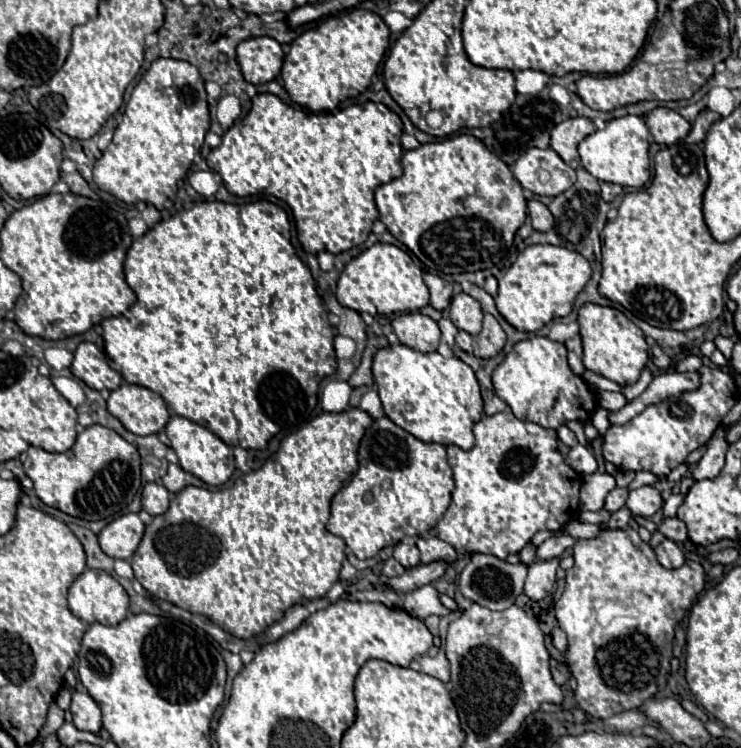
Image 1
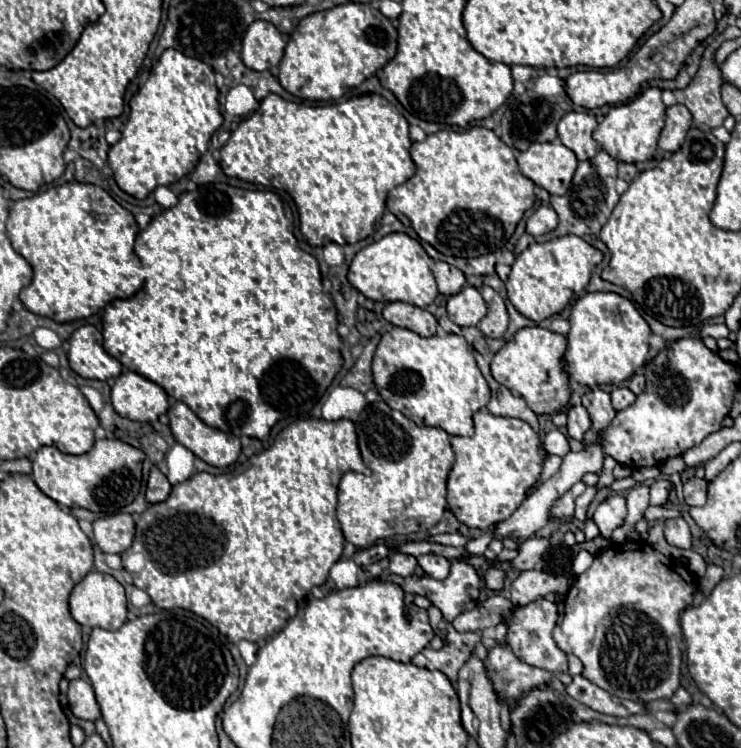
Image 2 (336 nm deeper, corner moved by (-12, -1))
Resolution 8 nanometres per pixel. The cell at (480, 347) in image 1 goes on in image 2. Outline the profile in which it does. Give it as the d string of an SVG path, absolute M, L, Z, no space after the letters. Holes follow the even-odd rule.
M482 286L480 294L488 304L488 314L484 316L484 320L480 320L478 328L488 338L500 338L508 328L508 312L506 312L506 306L504 306L504 300L490 286Z

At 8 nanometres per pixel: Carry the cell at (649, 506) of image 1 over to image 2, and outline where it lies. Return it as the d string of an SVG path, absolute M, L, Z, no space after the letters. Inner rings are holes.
M656 480L650 486L650 504L652 506L664 506L668 500L668 494L672 490L672 482L670 480Z

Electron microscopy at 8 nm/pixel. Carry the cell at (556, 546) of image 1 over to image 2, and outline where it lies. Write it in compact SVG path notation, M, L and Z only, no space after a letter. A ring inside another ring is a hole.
M528 538L518 546L518 556L514 560L510 560L510 566L518 572L524 570L532 570L538 560L542 558L542 554L546 552L546 548L550 546L548 538Z

